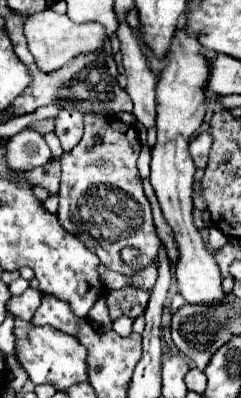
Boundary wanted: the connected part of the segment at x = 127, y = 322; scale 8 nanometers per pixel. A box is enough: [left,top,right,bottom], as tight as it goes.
[113,317,133,337]

